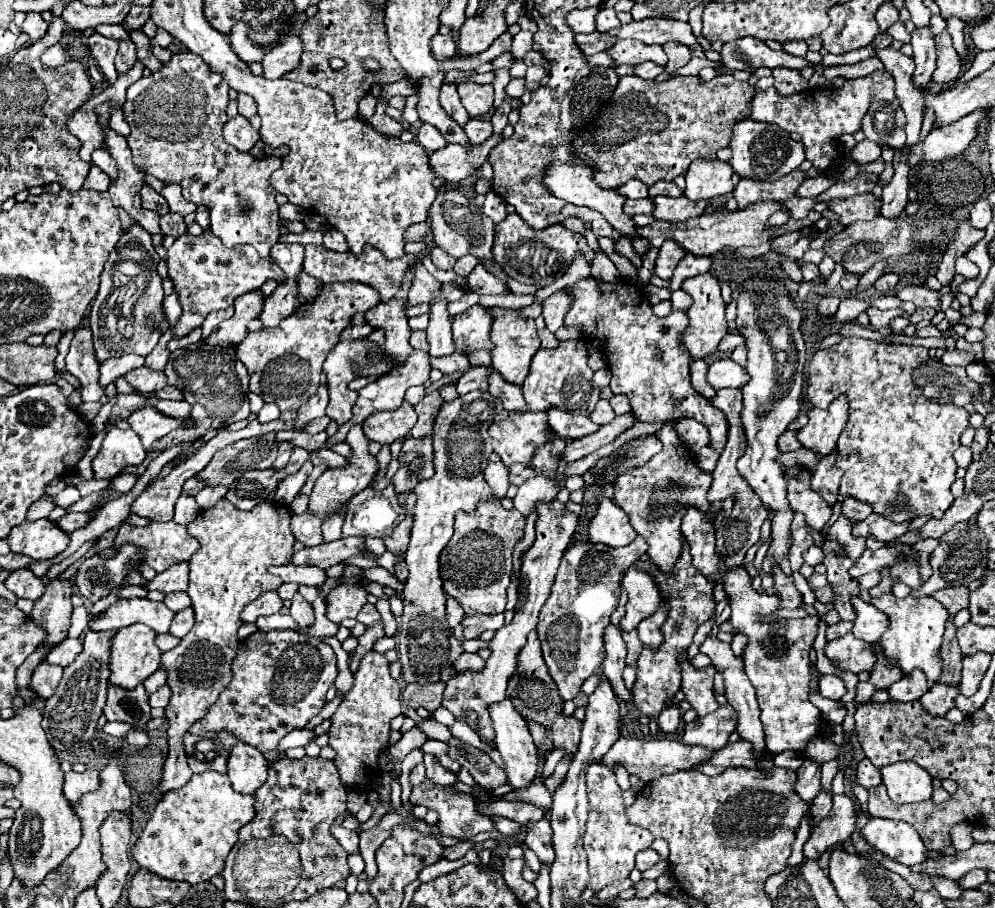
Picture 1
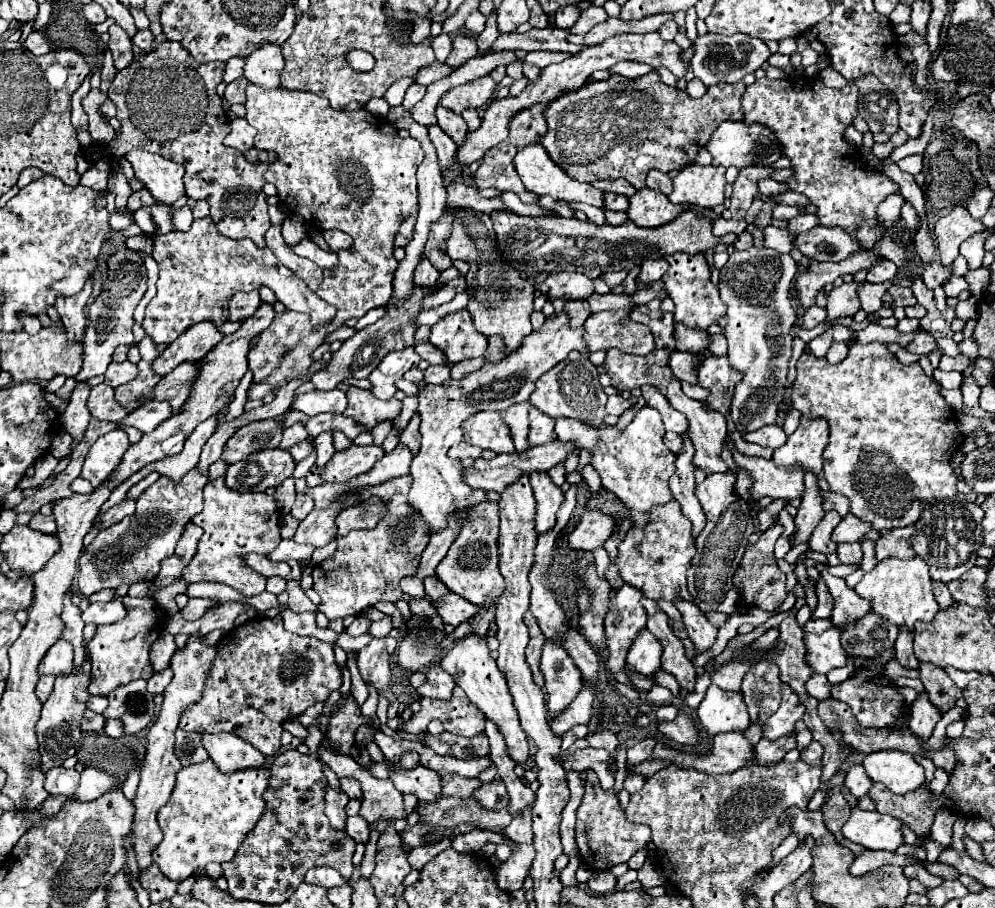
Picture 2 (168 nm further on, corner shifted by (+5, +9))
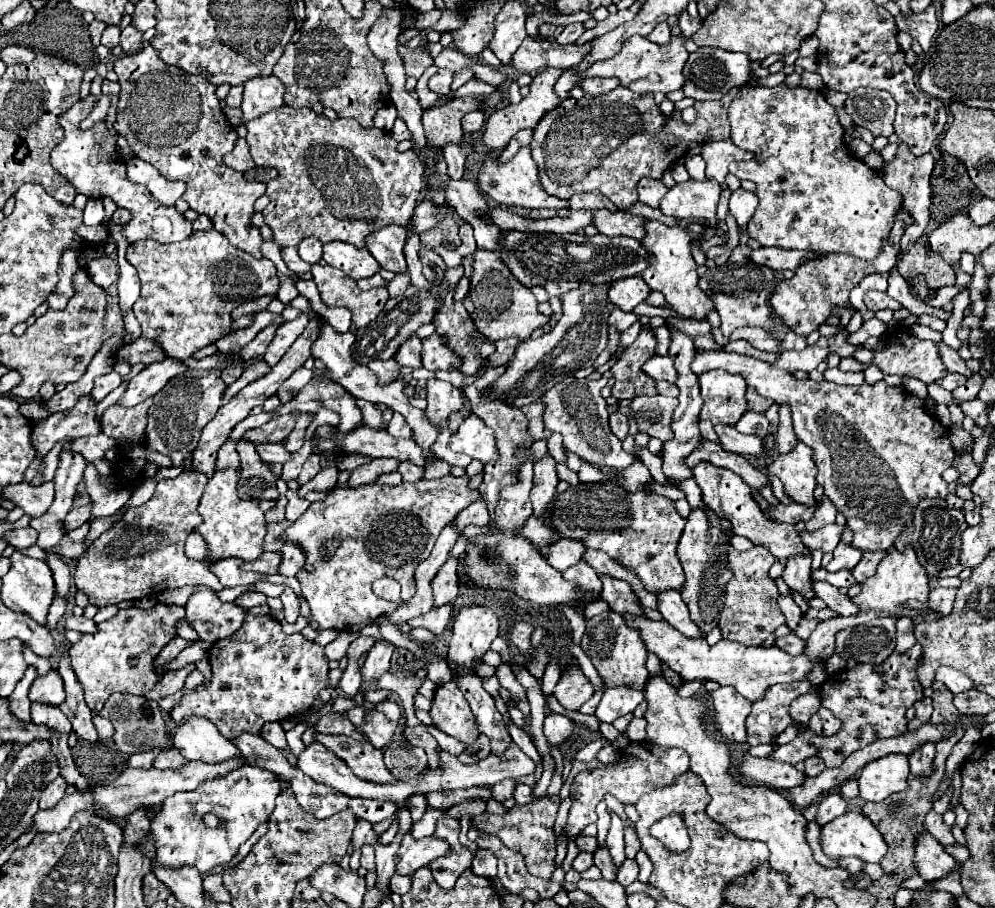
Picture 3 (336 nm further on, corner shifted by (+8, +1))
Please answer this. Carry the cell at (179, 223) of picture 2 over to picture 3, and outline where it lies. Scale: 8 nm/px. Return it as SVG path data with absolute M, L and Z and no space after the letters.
M88 95L58 119L60 127L64 129L64 139L50 153L50 163L54 171L64 175L74 185L76 193L82 193L86 197L110 197L118 207L128 209L132 213L132 219L122 225L122 235L128 243L136 243L140 239L152 239L156 243L178 243L182 239L188 239L188 235L192 233L192 225L182 213L176 211L176 207L164 207L158 199L150 195L144 185L128 181L126 165L116 151L118 135L112 135L106 129L104 121L94 123L86 131L80 129L80 121L90 115L90 111L96 107L96 101L98 99L94 95Z

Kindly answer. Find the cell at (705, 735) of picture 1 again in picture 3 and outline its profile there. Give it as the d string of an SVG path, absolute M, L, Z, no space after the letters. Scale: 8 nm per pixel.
M720 687L710 693L712 707L716 711L716 729L724 741L746 741L746 717L752 703L744 699L734 687Z

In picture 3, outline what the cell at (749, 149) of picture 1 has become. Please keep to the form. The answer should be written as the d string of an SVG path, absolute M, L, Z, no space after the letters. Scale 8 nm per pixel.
M708 141L702 145L700 155L706 161L706 179L714 179L718 183L724 183L732 161L750 161L754 157L750 151L744 151L730 141Z

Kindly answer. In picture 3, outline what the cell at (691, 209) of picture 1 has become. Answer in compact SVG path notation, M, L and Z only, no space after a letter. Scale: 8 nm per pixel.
M594 211L592 213L592 225L598 229L598 233L606 235L606 237L632 237L636 241L644 239L644 219L642 217L634 217L626 211Z

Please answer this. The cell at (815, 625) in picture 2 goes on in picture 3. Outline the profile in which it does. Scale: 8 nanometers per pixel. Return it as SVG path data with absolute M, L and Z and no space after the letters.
M790 633L790 635L780 637L778 641L774 641L774 645L776 645L776 647L780 647L782 651L786 651L788 655L790 655L790 653L792 653L792 655L800 655L800 653L804 651L806 641L802 641L802 639L800 639L800 637L796 637L794 633Z

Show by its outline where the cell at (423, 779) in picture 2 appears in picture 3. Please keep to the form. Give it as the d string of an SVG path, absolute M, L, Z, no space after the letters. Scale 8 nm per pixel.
M314 735L314 741L328 747L336 757L340 757L358 777L372 783L392 783L396 781L392 773L384 767L382 751L374 749L368 741L356 741L344 735Z

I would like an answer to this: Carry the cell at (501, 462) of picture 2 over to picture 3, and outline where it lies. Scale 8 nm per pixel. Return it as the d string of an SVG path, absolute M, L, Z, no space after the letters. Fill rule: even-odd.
M448 475L448 477L432 479L432 481L422 479L422 481L418 481L418 483L400 483L400 485L396 485L396 487L390 487L390 485L378 485L378 483L364 485L364 487L340 487L340 485L336 485L336 487L326 495L324 501L312 503L312 505L310 505L310 507L308 507L308 509L306 509L306 511L290 525L284 533L282 533L282 537L280 537L284 543L296 543L296 545L300 545L300 547L304 549L304 553L306 553L306 565L308 565L308 569L300 569L300 571L296 573L296 579L300 581L300 585L302 585L302 595L304 595L304 599L308 601L308 605L310 605L310 609L312 609L312 619L318 621L320 629L362 631L366 625L374 623L382 613L392 613L392 611L398 607L398 603L390 603L390 601L386 601L386 599L380 599L380 597L376 597L374 591L372 591L372 583L374 583L376 579L380 579L380 577L396 579L396 581L402 585L402 601L412 599L414 593L416 593L414 571L416 571L418 563L424 561L424 559L428 559L428 555L430 555L430 551L432 551L432 547L434 547L434 541L436 541L436 537L440 535L440 531L444 529L444 525L450 523L462 509L466 509L466 507L468 507L472 501L476 501L476 499L480 499L480 491L468 489L468 475L464 475L464 477L452 477L452 475ZM324 539L342 539L340 547L338 547L336 553L334 553L334 557L328 559L328 561L322 559L322 543L324 543Z

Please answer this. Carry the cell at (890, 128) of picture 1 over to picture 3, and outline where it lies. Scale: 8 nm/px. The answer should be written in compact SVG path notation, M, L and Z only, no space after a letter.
M878 89L850 91L844 107L856 125L870 129L876 137L878 135L890 137L894 133L892 123L896 115L896 103L892 95L888 95L888 91Z

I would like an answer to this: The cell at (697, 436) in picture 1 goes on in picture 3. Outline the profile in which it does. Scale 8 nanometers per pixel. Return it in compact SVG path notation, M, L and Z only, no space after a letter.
M640 395L630 401L628 409L638 423L640 433L656 437L660 441L672 439L672 411L676 409L678 399L662 395Z

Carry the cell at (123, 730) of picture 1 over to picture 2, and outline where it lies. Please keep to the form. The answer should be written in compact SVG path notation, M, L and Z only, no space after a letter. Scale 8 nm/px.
M87 709L83 715L83 721L81 721L81 729L83 731L101 731L103 727L105 727L105 717Z

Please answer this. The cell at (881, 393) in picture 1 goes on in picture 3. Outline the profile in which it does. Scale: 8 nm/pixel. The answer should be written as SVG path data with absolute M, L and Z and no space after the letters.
M698 351L696 359L692 361L694 375L702 375L710 369L724 369L728 373L742 375L746 383L760 395L774 399L778 405L790 405L798 439L814 451L812 461L818 469L816 481L824 487L824 493L832 499L836 509L846 517L848 527L854 531L852 547L858 551L888 551L900 531L912 523L912 511L920 499L946 499L948 485L944 483L942 473L952 465L954 459L954 449L948 439L950 431L942 427L934 415L926 413L926 403L922 399L914 397L906 389L888 387L884 381L876 385L864 383L862 387L846 387L828 381L816 383L812 379L798 381L794 375L748 355L728 351Z

